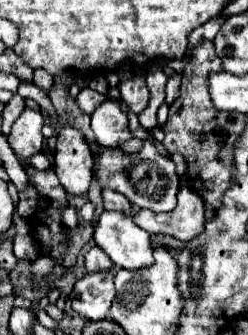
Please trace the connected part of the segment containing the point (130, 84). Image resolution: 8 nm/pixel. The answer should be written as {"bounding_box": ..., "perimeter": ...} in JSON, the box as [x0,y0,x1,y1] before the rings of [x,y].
{"bounding_box":[120,76,150,114],"perimeter":[[[134,76],[130,80],[124,80],[120,86],[120,98],[128,104],[128,108],[134,112],[134,114],[140,114],[146,106],[148,106],[148,100],[150,100],[150,90],[146,86],[146,80],[144,76]]]}

